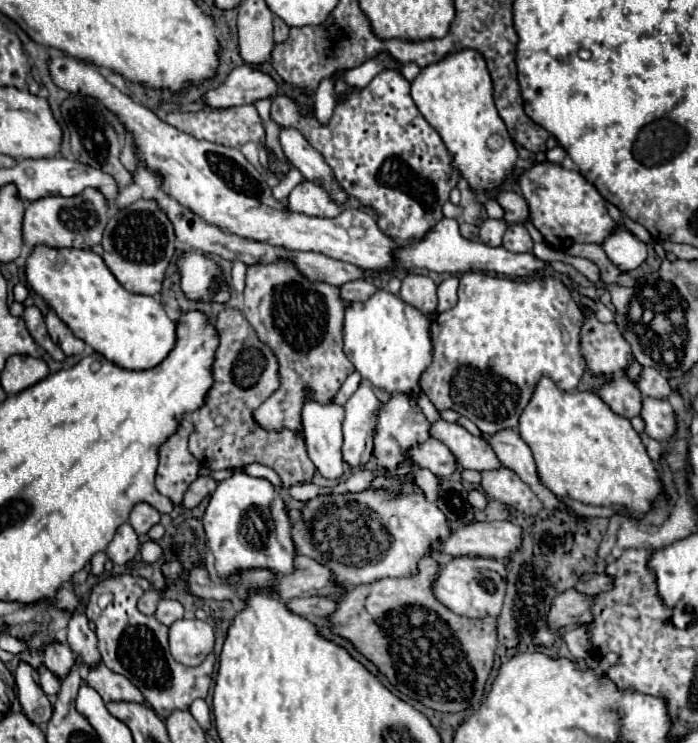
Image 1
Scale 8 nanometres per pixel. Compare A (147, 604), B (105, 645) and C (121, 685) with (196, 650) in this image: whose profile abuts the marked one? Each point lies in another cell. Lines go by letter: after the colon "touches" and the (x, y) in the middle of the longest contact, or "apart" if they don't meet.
A: apart
B: touches (176, 659)
C: apart

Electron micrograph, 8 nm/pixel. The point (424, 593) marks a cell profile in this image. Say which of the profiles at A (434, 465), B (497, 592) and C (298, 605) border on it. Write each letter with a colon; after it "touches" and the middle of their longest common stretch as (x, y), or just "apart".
A: apart
B: touches (449, 608)
C: touches (336, 609)

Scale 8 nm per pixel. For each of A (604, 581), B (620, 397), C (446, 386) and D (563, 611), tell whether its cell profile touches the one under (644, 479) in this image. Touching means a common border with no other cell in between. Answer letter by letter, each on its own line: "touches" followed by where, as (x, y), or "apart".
A: apart
B: touches (610, 407)
C: touches (534, 391)
D: apart

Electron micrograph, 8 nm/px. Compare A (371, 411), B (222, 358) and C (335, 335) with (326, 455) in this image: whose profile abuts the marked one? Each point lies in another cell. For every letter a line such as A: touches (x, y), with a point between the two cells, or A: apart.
A: touches (342, 435)
B: touches (307, 452)
C: touches (304, 405)

